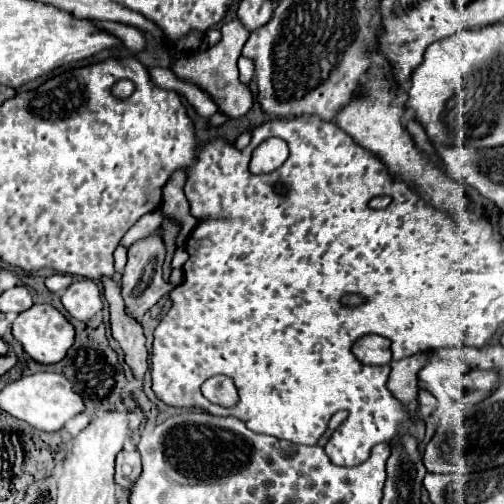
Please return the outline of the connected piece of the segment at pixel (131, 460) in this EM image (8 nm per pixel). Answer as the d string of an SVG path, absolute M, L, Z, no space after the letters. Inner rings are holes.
M123 450L125 456L117 456L117 484L123 488L133 488L135 480L139 478L141 472L141 460L139 460L139 452L129 454L127 450Z

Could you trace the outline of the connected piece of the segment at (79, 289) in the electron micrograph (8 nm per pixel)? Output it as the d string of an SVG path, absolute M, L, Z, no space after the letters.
M77 278L65 292L63 292L63 306L75 320L89 320L101 308L101 292L93 280Z

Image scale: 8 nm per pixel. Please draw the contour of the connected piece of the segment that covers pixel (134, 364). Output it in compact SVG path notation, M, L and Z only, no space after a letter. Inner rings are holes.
M103 278L101 284L105 290L105 298L109 302L111 334L123 348L125 362L131 366L135 378L143 382L143 374L147 370L147 348L145 348L143 328L137 320L127 316L121 296L121 284L117 284L113 278Z

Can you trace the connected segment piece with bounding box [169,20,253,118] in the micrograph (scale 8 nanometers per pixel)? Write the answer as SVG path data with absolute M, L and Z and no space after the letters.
M239 20L227 22L227 24L221 26L221 40L215 46L211 46L211 48L207 48L203 52L191 54L187 58L177 58L169 66L169 70L179 80L191 82L197 88L201 88L203 92L207 92L215 100L221 114L225 114L229 118L241 118L241 116L245 116L249 112L249 108L253 104L253 96L251 96L249 86L245 86L245 84L241 84L237 80L237 61L241 56L243 44L247 42L247 38L249 38L249 32L241 26Z

